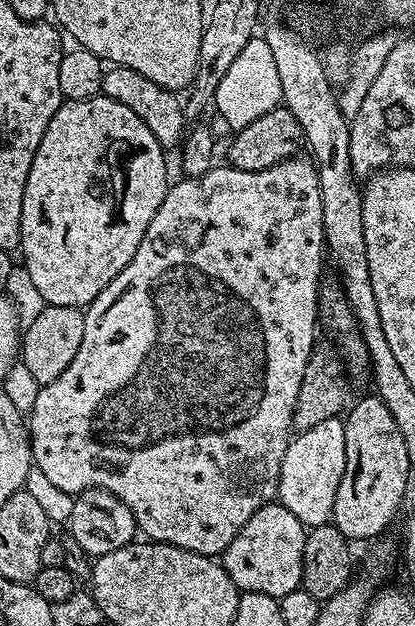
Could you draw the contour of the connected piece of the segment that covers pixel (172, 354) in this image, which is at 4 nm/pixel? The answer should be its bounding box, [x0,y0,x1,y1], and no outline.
[27,158,326,557]

